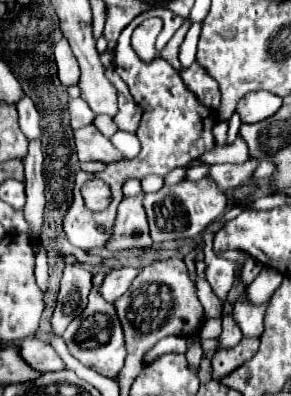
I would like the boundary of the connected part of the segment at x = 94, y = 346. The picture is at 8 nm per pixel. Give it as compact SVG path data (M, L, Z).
M102 272L92 278L94 286L92 286L90 298L88 298L90 302L88 302L88 306L84 308L82 316L78 316L78 318L74 318L74 320L70 322L70 326L66 328L66 332L62 334L62 338L64 338L64 342L66 342L68 350L70 350L70 354L72 354L76 360L80 360L84 366L96 370L98 374L102 374L102 376L106 376L106 378L116 378L118 372L120 372L122 366L124 366L126 348L124 348L122 326L120 326L120 320L118 320L118 316L116 316L114 306L112 306L110 302L102 300L100 294L98 294L98 286L100 286L102 278L104 278Z

